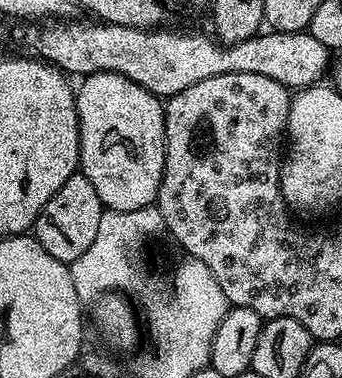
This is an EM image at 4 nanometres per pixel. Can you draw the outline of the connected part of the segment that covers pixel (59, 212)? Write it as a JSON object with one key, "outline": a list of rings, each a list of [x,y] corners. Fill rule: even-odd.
{"outline":[[[77,171],[66,179],[66,183],[62,183],[62,187],[58,187],[58,191],[54,191],[54,195],[50,195],[50,203],[42,207],[34,226],[35,239],[46,247],[50,255],[54,255],[54,259],[70,263],[86,252],[90,243],[94,243],[94,238],[98,236],[98,222],[102,220],[104,211],[102,199],[94,191],[90,179]]]}

